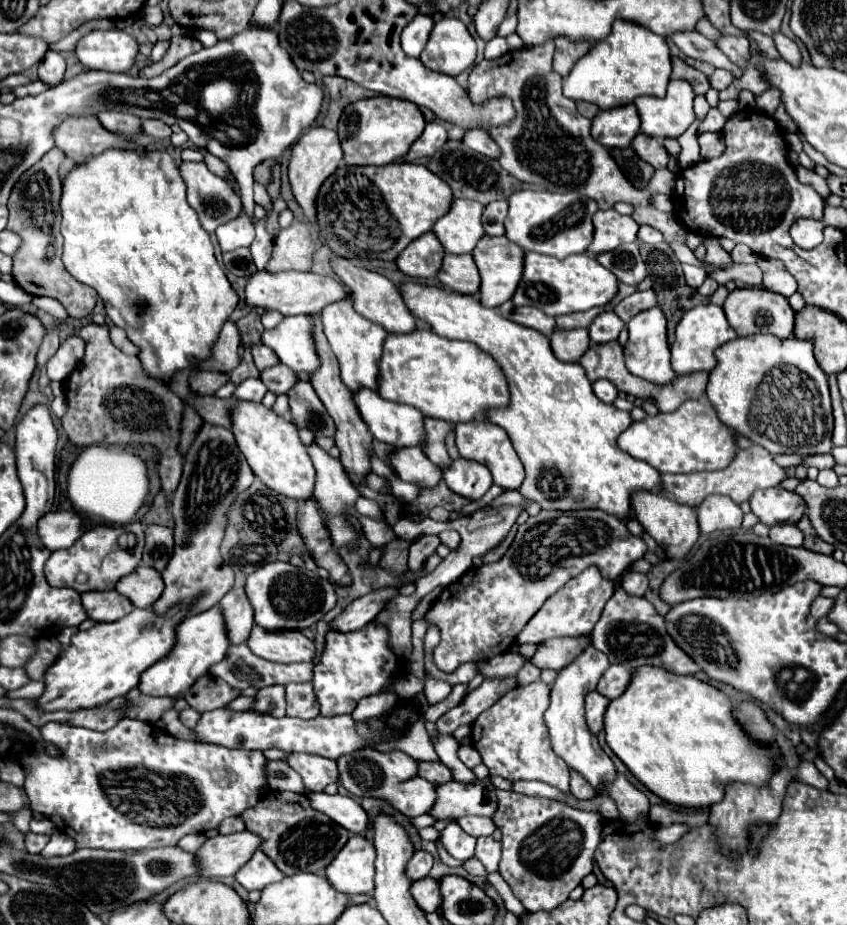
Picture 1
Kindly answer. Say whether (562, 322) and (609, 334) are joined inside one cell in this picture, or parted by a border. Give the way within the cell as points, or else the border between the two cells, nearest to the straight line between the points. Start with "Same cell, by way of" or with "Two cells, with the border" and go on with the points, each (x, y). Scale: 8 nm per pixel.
Two cells, with the border (588, 329), (591, 326), (591, 323), (593, 323), (593, 321), (599, 315), (601, 315), (601, 313), (606, 313), (608, 311)

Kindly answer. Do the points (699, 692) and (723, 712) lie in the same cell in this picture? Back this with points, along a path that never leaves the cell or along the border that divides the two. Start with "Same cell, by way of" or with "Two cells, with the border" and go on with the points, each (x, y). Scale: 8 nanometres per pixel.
Same cell, by way of (709, 705)

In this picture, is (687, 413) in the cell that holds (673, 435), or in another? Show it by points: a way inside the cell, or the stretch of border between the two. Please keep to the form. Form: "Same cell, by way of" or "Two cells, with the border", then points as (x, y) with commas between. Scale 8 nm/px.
Same cell, by way of (686, 427)

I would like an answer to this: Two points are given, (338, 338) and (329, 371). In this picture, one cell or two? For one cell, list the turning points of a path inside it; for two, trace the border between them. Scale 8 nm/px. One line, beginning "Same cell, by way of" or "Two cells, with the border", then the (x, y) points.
Two cells, with the border (320, 316), (325, 337), (338, 361), (341, 379), (345, 387), (352, 394)

